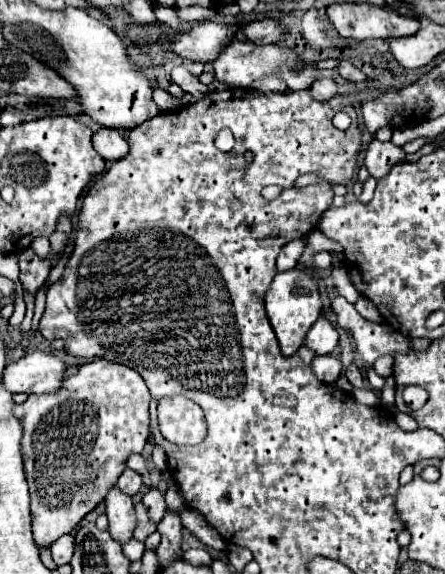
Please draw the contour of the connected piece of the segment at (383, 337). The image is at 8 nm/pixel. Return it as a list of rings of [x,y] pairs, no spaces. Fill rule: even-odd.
[[[336,296],[332,300],[332,312],[336,314],[338,326],[352,334],[358,354],[368,366],[372,366],[376,358],[384,354],[394,354],[394,350],[410,352],[406,336],[394,330],[390,332],[388,326],[380,326],[376,322],[362,318],[354,304],[350,304],[346,298]]]

